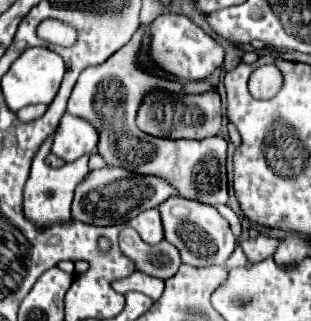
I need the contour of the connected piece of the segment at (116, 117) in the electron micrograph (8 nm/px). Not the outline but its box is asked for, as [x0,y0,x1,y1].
[68,27,228,205]

